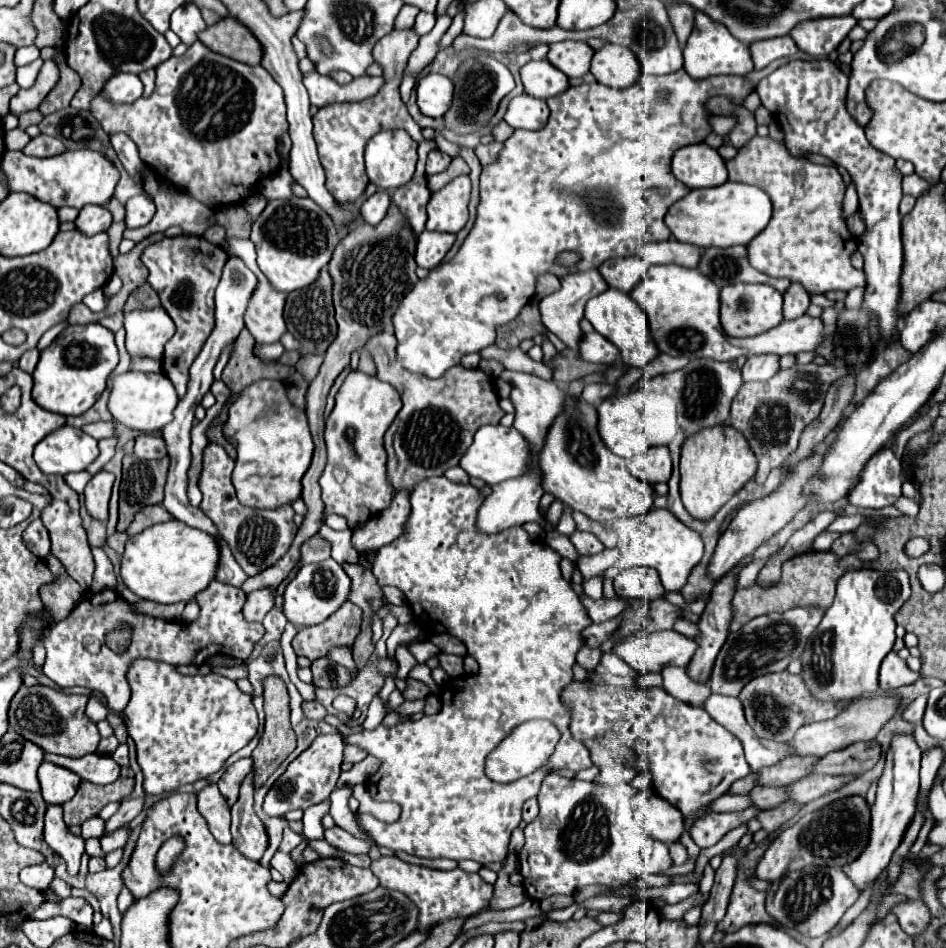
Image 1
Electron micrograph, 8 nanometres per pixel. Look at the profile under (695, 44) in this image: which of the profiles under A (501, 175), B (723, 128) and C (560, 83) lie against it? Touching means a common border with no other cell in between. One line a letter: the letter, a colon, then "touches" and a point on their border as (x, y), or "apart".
A: touches (711, 76)
B: apart
C: apart

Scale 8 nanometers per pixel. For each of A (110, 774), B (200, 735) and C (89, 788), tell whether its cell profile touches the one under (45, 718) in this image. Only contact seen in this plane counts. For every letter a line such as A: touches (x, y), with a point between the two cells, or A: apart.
A: touches (70, 756)
B: apart
C: apart

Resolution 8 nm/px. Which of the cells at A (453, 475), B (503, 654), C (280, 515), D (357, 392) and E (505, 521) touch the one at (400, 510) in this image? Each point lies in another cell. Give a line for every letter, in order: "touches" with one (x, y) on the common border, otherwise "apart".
A: apart
B: touches (403, 523)
C: apart
D: touches (382, 510)
E: apart

